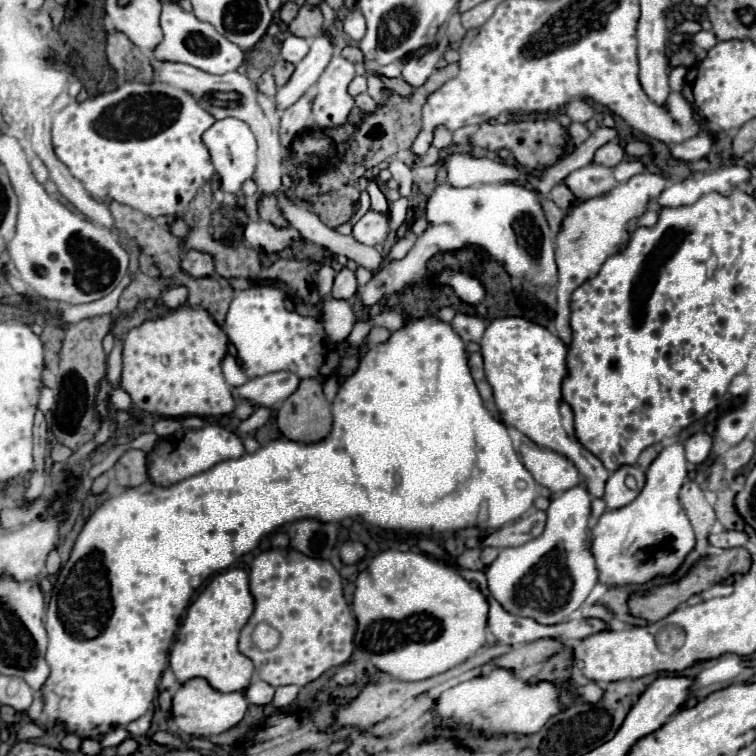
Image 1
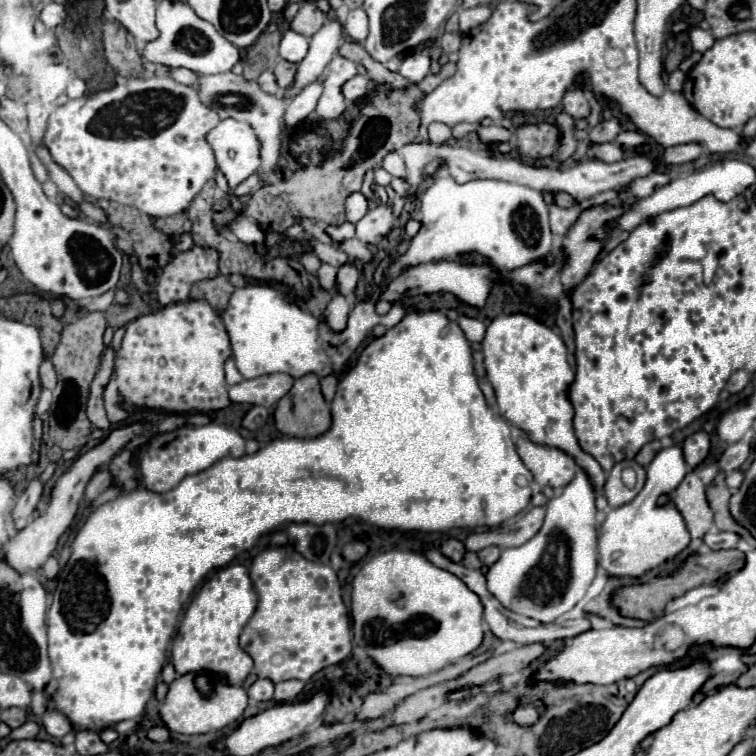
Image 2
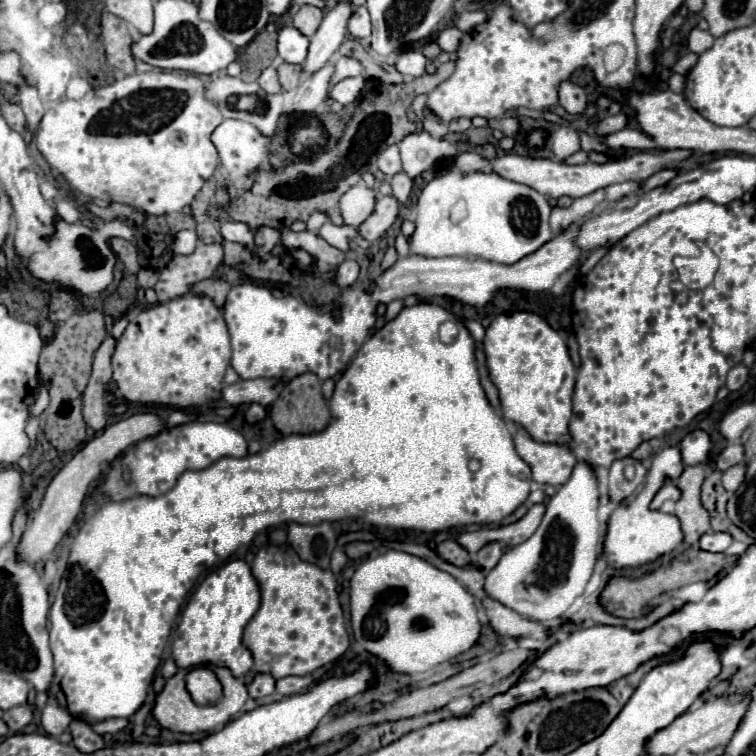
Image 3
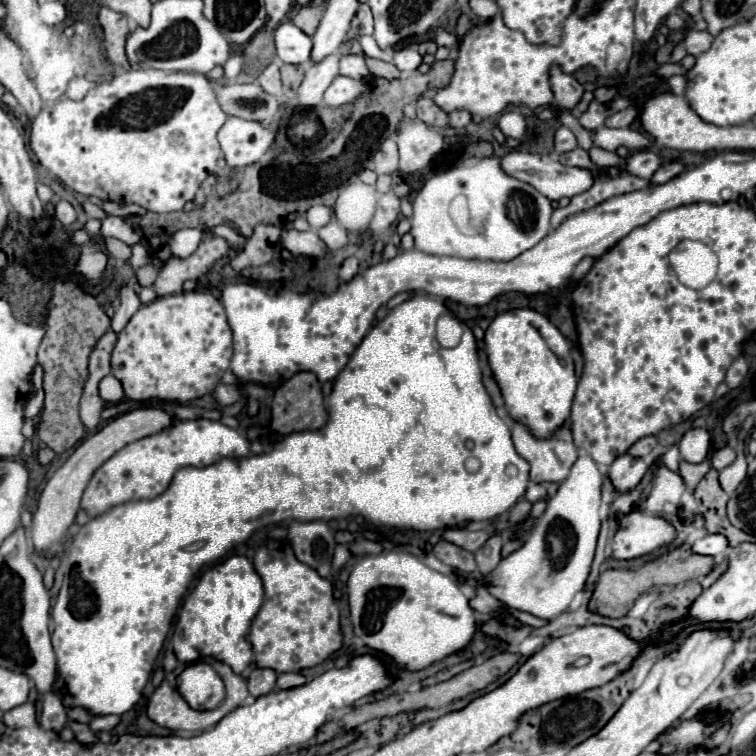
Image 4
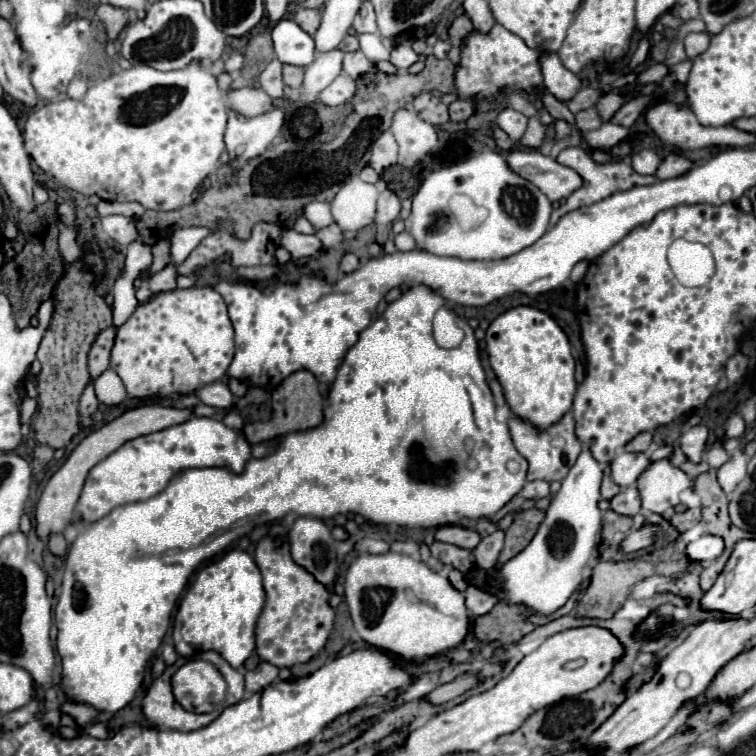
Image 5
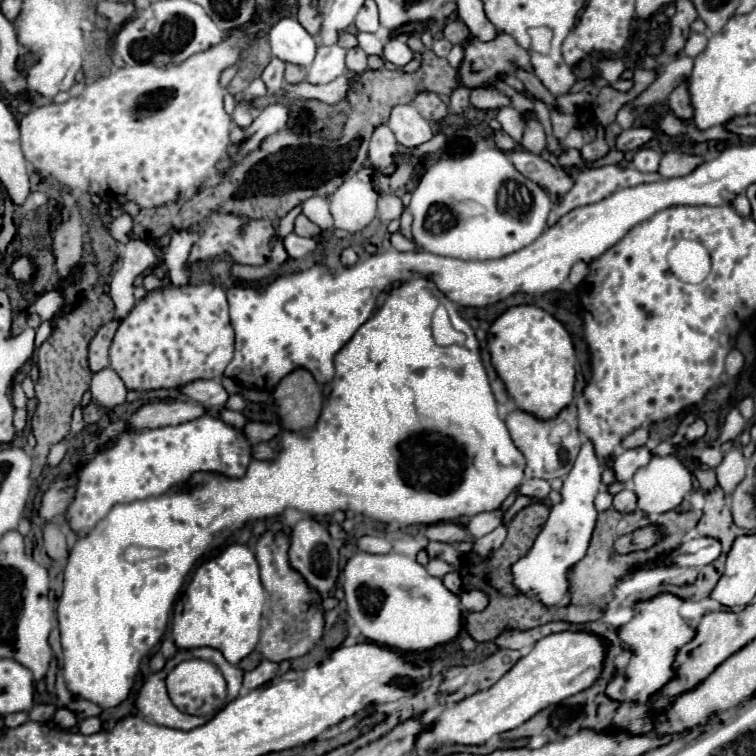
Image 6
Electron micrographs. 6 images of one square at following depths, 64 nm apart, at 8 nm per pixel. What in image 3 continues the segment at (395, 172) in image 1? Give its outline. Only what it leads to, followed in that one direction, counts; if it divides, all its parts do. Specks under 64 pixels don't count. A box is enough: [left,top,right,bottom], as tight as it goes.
[378,146,402,176]

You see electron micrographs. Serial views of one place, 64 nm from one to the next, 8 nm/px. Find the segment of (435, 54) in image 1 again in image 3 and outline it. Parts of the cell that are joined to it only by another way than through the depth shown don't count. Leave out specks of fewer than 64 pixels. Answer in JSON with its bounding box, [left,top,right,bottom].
[396,48,426,78]

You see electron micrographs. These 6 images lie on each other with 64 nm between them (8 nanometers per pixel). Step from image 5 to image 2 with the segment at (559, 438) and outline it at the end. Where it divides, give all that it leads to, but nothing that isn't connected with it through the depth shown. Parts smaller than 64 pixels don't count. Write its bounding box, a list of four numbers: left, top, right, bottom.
[516,436,578,488]

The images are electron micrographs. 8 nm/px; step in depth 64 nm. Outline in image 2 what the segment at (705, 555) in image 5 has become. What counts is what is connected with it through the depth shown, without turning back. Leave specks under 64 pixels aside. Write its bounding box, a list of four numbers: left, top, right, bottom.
[704,532,740,550]

